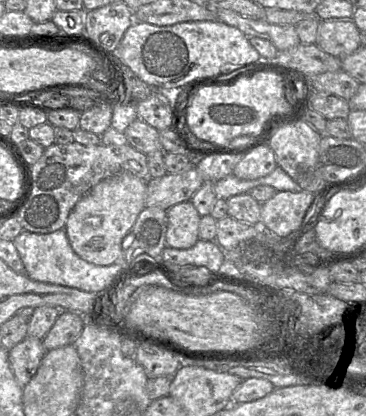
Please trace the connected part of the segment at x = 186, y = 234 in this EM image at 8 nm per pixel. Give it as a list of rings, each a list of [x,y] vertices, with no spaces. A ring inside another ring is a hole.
[[[191,200],[173,205],[167,211],[166,246],[189,249],[199,238],[201,216]]]

